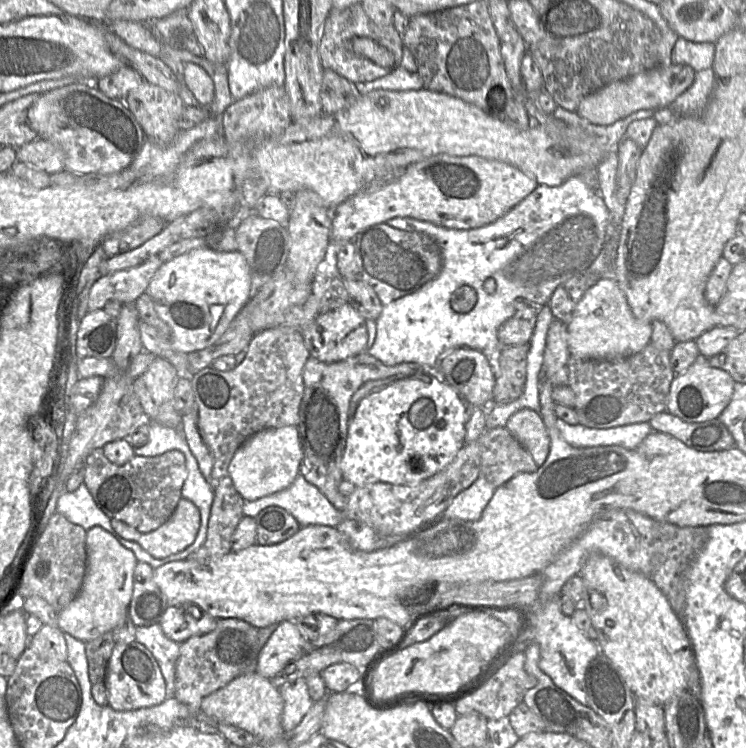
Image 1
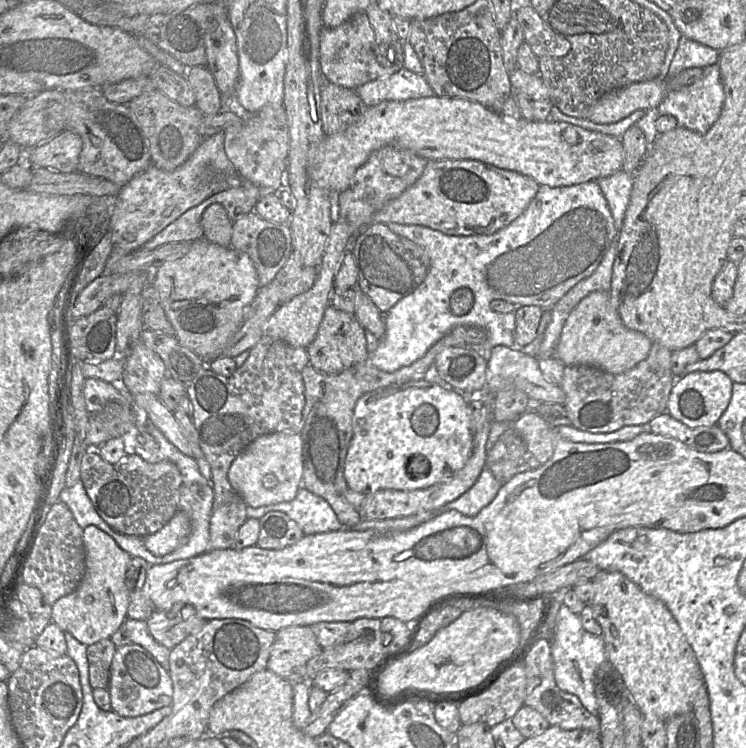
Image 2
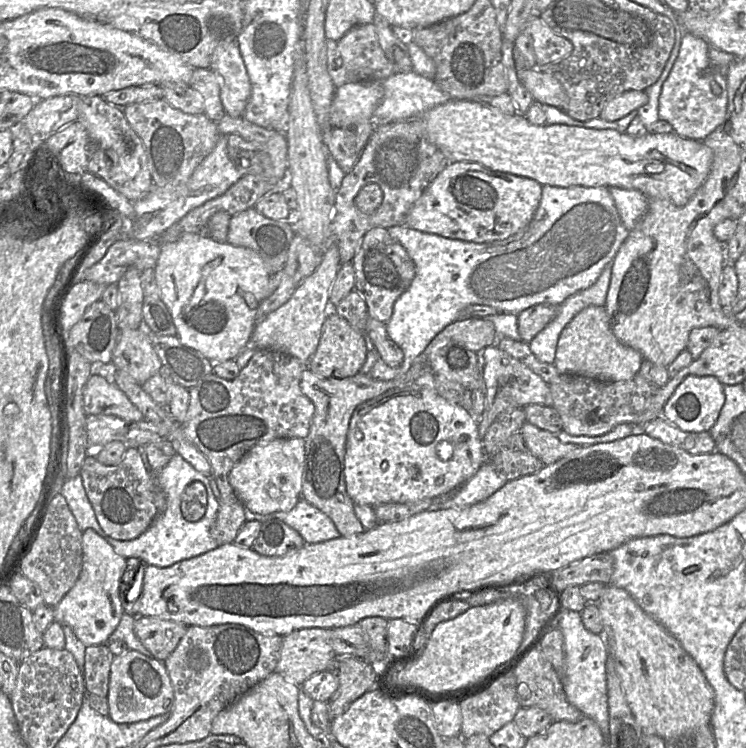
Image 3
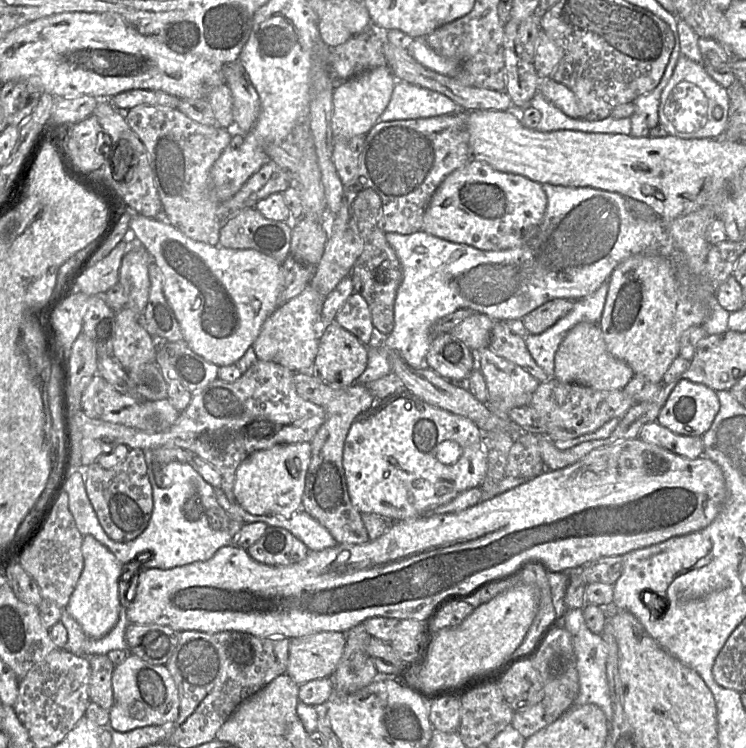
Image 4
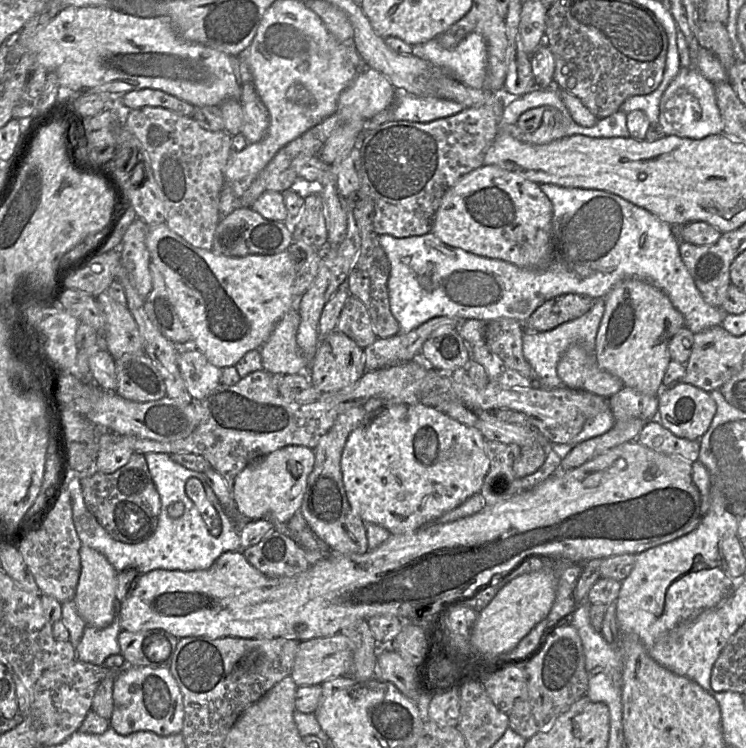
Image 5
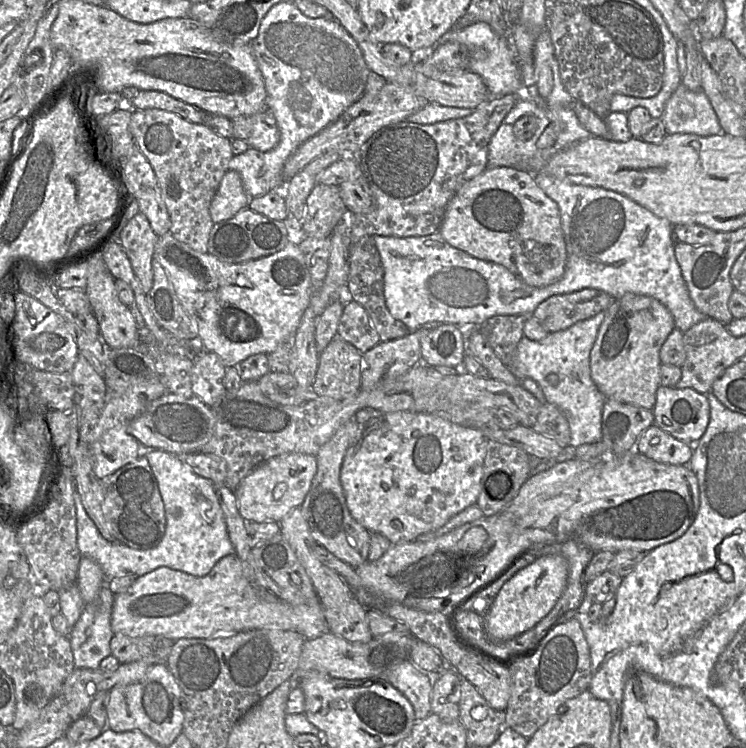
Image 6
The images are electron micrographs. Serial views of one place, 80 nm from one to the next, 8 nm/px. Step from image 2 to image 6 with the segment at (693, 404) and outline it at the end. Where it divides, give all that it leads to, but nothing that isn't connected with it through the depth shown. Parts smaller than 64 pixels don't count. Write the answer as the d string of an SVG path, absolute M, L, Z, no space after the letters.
M660 386L653 408L654 424L691 446L704 435L710 419L706 394L692 388Z

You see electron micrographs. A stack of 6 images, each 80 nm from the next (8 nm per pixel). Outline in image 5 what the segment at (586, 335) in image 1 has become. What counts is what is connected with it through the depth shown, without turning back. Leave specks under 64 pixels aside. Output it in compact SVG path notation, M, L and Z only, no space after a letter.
M580 344L566 350L557 365L557 374L565 387L604 398L610 398L624 387L619 378L602 370L594 354Z

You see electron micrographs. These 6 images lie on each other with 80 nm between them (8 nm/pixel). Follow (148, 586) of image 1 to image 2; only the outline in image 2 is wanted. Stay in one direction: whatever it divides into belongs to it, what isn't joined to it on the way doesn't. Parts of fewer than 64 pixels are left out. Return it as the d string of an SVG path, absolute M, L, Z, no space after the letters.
M132 557L128 564L125 584L128 590L127 618L147 621L156 611L148 596L146 573L150 565L140 557Z

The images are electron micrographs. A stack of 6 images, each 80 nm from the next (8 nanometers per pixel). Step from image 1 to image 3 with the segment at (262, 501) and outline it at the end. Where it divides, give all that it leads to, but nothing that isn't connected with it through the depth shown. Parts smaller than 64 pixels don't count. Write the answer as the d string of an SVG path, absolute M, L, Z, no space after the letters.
M303 498L290 511L258 514L245 507L244 514L247 521L257 520L261 523L277 518L296 530L306 544L321 543L341 536L332 520Z

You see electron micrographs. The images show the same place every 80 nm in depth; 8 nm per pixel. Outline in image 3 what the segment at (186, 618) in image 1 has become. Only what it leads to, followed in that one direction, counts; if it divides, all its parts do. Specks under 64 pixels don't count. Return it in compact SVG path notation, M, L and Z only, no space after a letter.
M137 616L134 632L153 658L164 662L175 650L188 626L152 616Z

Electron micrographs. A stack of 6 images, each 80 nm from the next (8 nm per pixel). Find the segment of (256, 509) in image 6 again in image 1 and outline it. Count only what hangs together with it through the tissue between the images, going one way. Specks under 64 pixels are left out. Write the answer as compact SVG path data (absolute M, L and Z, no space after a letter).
M296 426L261 430L250 436L236 451L228 472L244 501L254 501L289 487L300 473L301 449Z

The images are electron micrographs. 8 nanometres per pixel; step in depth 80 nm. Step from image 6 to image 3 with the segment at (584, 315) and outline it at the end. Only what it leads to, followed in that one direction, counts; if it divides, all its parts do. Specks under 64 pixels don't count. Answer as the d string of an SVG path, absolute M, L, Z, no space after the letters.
M538 304L517 315L521 340L529 343L557 315L559 305Z

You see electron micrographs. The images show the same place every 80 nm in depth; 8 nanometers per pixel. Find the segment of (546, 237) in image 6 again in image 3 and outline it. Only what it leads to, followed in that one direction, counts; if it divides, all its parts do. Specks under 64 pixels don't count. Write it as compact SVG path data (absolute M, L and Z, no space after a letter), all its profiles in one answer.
M474 162L449 163L412 206L404 225L465 242L503 241L528 226L541 196L542 185L534 179L495 172Z

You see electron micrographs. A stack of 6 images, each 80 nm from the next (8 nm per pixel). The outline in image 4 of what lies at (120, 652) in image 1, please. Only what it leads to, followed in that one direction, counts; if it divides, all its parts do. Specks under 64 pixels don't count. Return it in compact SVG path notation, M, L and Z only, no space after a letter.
M128 654L121 664L114 667L112 689L114 703L109 710L109 724L118 732L151 725L174 724L178 718L178 689L165 665L153 665L136 655Z

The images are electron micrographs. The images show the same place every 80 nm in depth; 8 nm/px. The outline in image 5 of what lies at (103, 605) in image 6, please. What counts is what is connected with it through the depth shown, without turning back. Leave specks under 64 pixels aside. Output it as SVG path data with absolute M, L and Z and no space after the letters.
M115 599L115 617L113 622L104 629L86 625L79 644L75 647L76 659L94 665L103 665L107 657L120 653L118 643L121 603Z

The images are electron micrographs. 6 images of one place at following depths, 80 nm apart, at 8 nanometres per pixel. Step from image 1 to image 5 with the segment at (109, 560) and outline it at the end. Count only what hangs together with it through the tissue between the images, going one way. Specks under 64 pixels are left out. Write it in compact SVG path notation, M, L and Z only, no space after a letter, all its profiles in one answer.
M86 545L80 548L81 572L73 598L76 608L86 625L104 629L108 627L115 617L115 599L118 572L97 550Z

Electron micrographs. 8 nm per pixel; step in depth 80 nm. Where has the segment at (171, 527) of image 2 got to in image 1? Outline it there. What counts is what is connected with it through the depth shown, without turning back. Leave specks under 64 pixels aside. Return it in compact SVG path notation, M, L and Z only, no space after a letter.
M181 497L169 520L151 532L141 533L115 518L111 519L111 526L124 539L136 542L154 558L162 559L194 542L200 527L200 513L194 503Z

